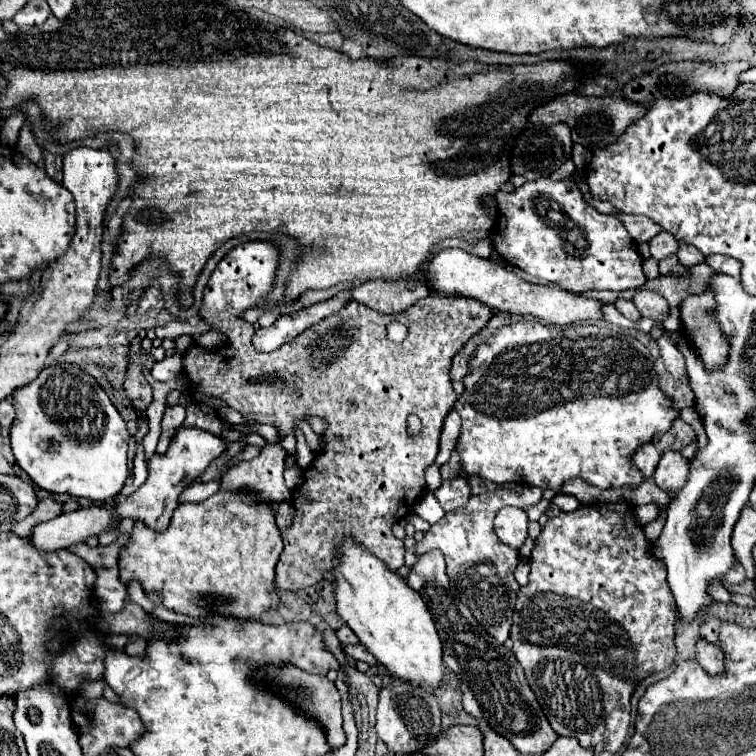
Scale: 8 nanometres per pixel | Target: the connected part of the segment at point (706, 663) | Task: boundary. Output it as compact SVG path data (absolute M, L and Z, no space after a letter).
M706 640L698 642L696 660L710 676L718 676L718 674L724 672L724 654L722 654L722 650L716 648L714 644L708 644Z

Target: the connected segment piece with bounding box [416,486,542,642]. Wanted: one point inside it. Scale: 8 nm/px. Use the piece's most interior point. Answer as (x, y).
(483, 569)

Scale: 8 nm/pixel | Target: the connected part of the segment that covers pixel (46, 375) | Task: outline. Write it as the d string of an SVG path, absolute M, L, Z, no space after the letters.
M62 362L44 368L34 382L14 390L12 406L16 410L16 418L10 430L14 458L18 466L40 488L56 494L70 494L76 498L90 498L98 502L114 498L122 490L128 478L126 452L130 434L126 430L122 416L118 414L102 386L92 376L88 376L80 366Z

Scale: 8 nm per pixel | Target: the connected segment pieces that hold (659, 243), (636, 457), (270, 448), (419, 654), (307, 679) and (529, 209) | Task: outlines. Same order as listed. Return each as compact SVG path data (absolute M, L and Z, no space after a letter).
M658 232L649 242L650 254L656 260L668 258L678 252L678 240L668 232Z
M644 444L640 448L636 448L636 452L632 454L632 464L634 468L638 468L642 472L644 478L652 478L658 462L660 462L660 452L652 446L652 444Z
M266 444L250 462L238 462L232 466L220 482L222 490L246 490L260 500L284 502L290 490L284 484L284 458L286 450L278 444Z
M352 540L342 542L342 560L334 568L334 576L336 610L378 664L384 666L392 678L418 682L430 692L440 688L446 670L442 642L422 596L408 588L408 584L390 572L376 556L354 546Z
M284 664L284 666L258 666L252 674L250 680L254 684L260 684L262 688L270 690L274 696L286 700L298 714L306 716L308 720L314 720L316 724L320 724L320 728L326 734L328 746L338 748L346 742L346 734L342 730L342 716L340 716L340 708L342 708L342 700L340 700L340 692L334 686L334 682L330 682L326 676L318 676L318 674L310 674L300 670L294 664Z
M540 178L534 182L526 182L524 186L516 188L514 192L496 192L498 200L498 220L494 230L490 232L490 240L494 250L512 266L520 270L552 282L568 292L584 292L584 290L636 290L644 286L646 278L642 272L642 256L638 254L636 242L630 238L624 224L614 216L604 216L592 210L590 204L584 202L576 184L566 180L550 180Z

